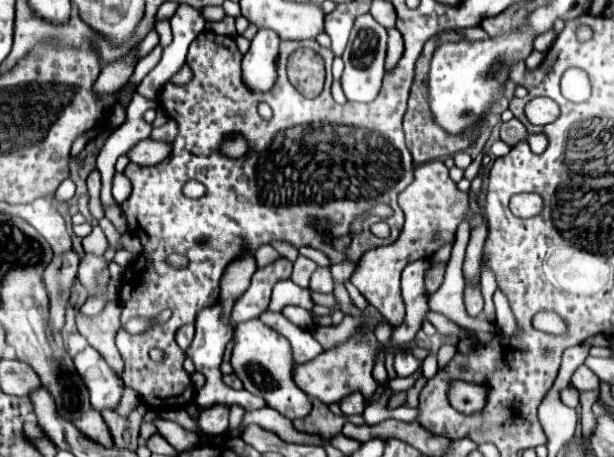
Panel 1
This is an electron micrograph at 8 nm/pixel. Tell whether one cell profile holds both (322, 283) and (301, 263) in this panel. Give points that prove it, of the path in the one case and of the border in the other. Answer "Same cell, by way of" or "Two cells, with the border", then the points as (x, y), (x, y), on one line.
Two cells, with the border (310, 289), (311, 276), (318, 267)

